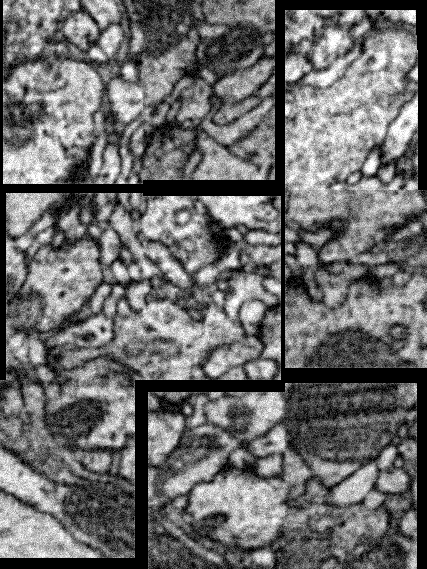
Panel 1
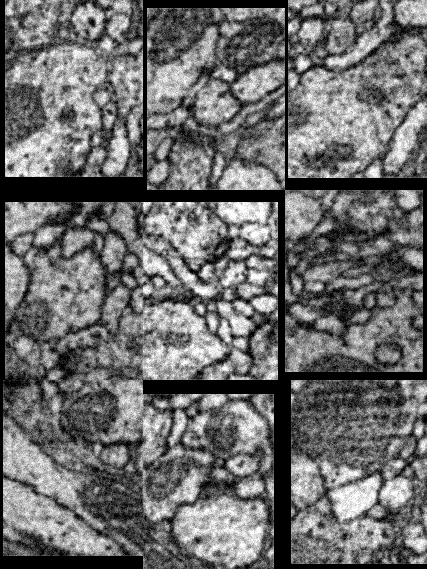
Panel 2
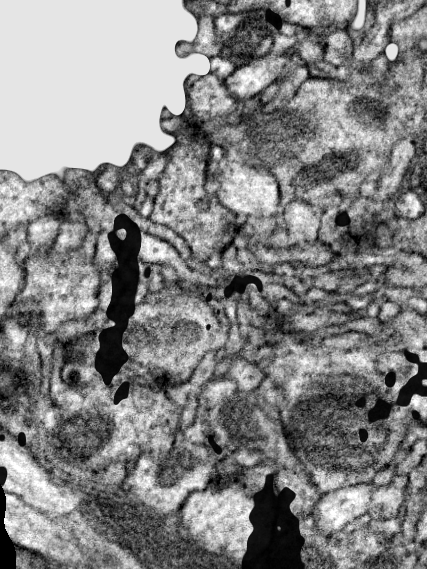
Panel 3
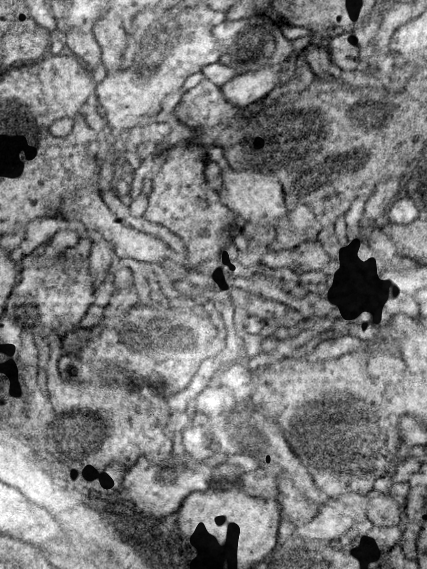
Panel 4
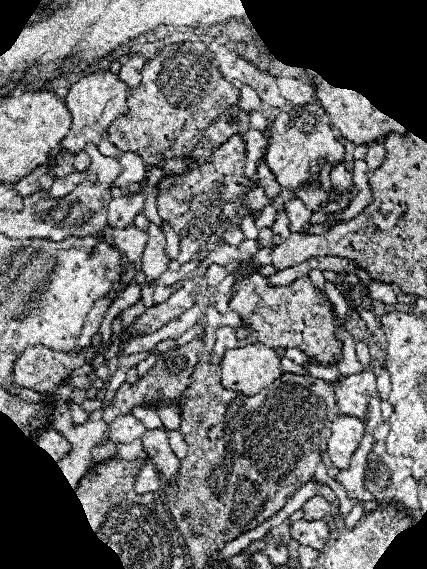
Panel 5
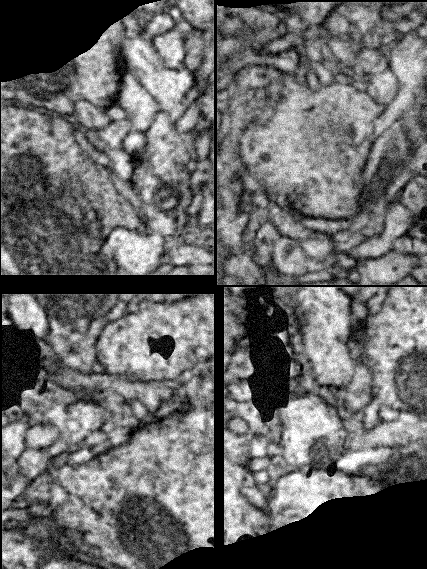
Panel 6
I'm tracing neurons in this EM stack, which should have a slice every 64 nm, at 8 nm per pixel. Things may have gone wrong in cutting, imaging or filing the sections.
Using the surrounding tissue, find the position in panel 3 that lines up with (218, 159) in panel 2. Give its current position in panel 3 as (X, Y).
(214, 152)

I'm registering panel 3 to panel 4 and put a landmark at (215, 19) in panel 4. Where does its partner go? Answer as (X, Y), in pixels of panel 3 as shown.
(217, 11)

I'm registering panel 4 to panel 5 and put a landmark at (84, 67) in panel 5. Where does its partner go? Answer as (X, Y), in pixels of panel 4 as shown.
(134, 521)

